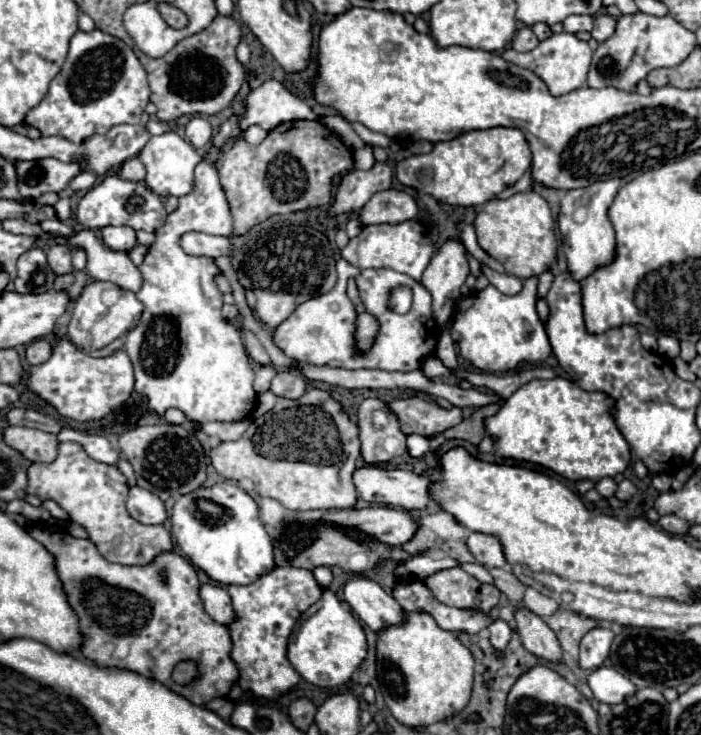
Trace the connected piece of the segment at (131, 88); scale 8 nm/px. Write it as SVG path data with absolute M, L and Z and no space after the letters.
M101 30L93 32L75 32L69 42L69 56L61 68L61 72L49 84L47 96L27 112L25 124L37 128L43 136L61 136L75 144L81 144L93 134L105 134L109 128L117 124L139 124L141 114L149 102L149 86L145 80L145 70L141 68L135 52L119 38L105 34Z

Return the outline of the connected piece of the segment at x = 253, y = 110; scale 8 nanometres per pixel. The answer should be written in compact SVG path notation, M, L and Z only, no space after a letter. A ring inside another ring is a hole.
M269 80L247 94L245 112L239 124L241 128L259 124L265 130L273 130L281 122L315 118L317 114L301 98L293 96L281 82Z

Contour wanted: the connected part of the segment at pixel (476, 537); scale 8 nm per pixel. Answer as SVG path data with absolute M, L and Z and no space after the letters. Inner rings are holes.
M471 532L469 538L465 540L469 552L475 556L479 564L485 568L501 568L505 566L505 556L501 552L501 544L495 536L481 534L481 532Z

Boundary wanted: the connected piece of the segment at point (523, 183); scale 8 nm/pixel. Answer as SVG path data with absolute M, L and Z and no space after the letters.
M531 168L521 176L521 180L515 184L515 186L511 186L511 188L507 188L507 190L503 190L497 198L509 198L511 194L517 194L517 192L525 192L525 190L529 190L531 188Z

